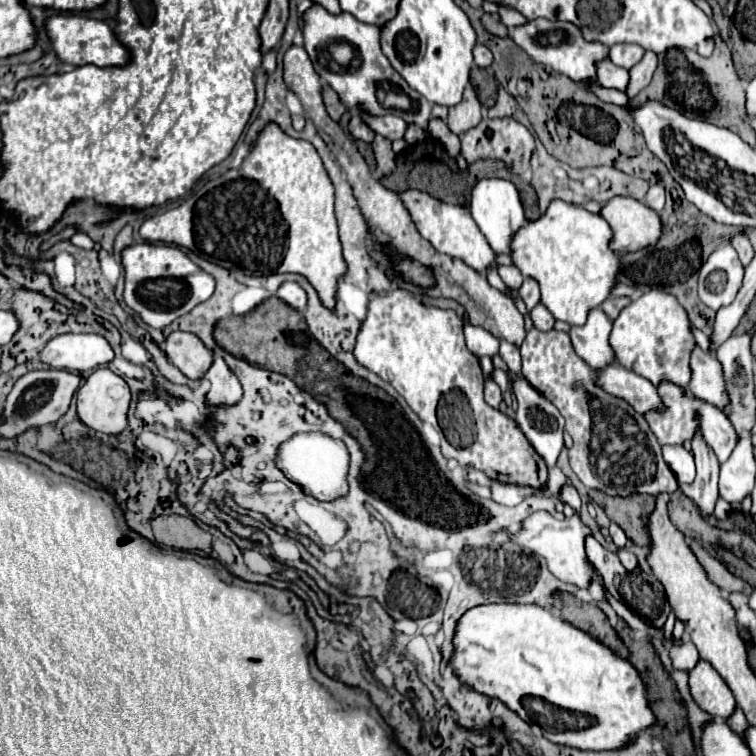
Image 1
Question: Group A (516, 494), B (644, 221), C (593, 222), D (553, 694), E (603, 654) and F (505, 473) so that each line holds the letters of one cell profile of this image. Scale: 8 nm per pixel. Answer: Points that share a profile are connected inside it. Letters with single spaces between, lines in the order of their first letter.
A
B
C
D E
F

